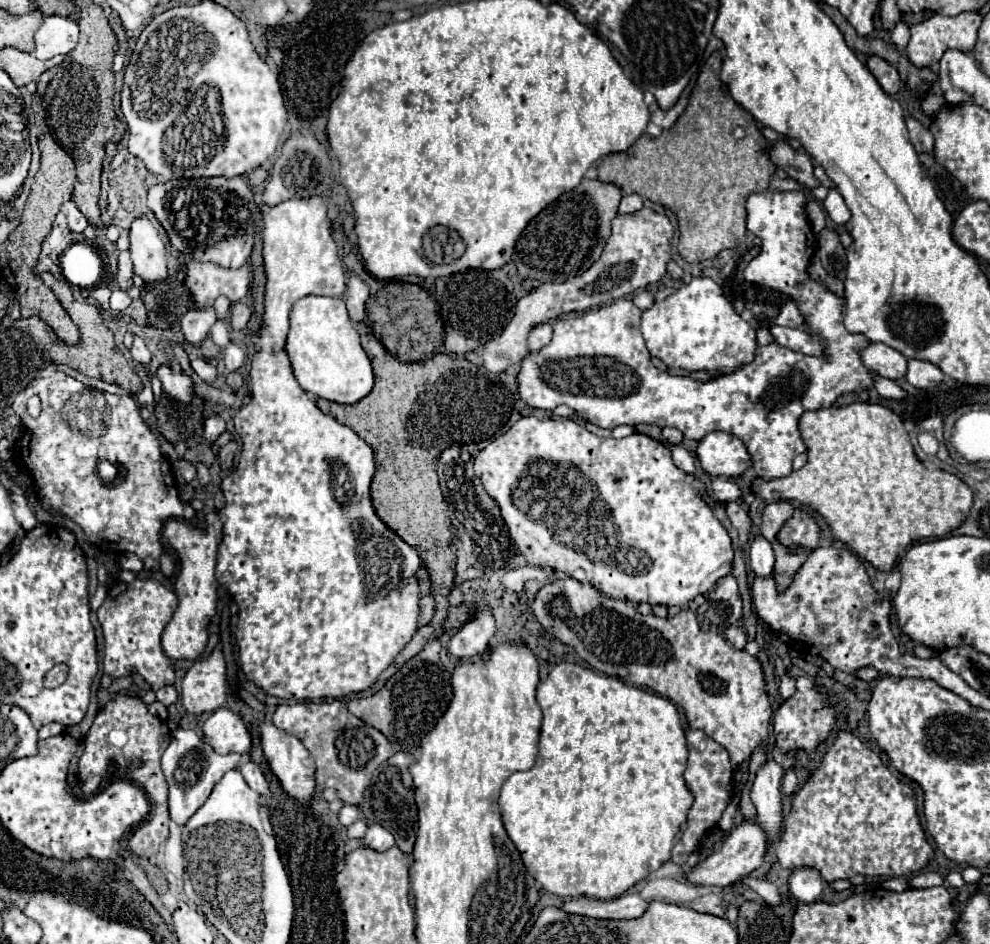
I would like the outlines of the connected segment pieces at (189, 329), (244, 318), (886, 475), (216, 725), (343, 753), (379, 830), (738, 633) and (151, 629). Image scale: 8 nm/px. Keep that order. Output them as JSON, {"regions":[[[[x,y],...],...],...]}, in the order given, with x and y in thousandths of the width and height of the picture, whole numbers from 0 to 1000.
{"regions":[[[[193,325],[185,338],[183,338],[183,351],[187,355],[187,361],[195,368],[203,368],[205,361],[209,359],[209,353],[213,349],[213,344],[219,340],[217,336],[217,327],[211,329],[199,329],[197,325]]],[[[237,321],[233,325],[233,346],[235,349],[247,349],[249,342],[252,342],[252,338],[254,338],[252,325],[245,327],[245,321]]],[[[860,427],[854,431],[841,429],[835,433],[815,435],[807,444],[807,459],[815,471],[815,490],[807,499],[775,510],[773,514],[765,507],[763,522],[775,533],[805,531],[825,541],[837,556],[841,569],[854,575],[864,588],[878,594],[886,605],[900,605],[920,575],[940,569],[955,569],[979,546],[983,533],[981,518],[961,501],[932,495],[922,480],[912,446],[890,429]]],[[[227,749],[215,753],[205,766],[205,785],[221,800],[233,796],[249,798],[254,791],[254,779],[245,768],[245,762]]],[[[346,743],[334,745],[300,745],[300,747],[282,747],[276,760],[278,770],[290,774],[304,783],[308,793],[316,800],[318,806],[318,829],[320,838],[338,836],[340,846],[351,853],[363,853],[367,846],[367,838],[373,832],[377,817],[393,804],[399,796],[395,785],[381,774],[379,770],[367,766],[357,755],[351,753]]],[[[373,874],[371,882],[369,882],[369,895],[379,901],[391,901],[399,895],[399,889],[385,874]]],[[[746,662],[736,664],[736,666],[732,668],[732,675],[734,675],[734,679],[736,679],[738,683],[742,683],[744,688],[751,688],[753,681],[755,681],[755,673],[753,673],[753,668],[751,668]]],[[[136,613],[134,618],[118,618],[116,622],[112,622],[108,635],[98,645],[98,654],[106,675],[104,713],[114,719],[140,713],[155,728],[155,732],[175,726],[177,711],[173,698],[165,692],[163,671],[173,658],[177,643],[177,628],[157,613]]]]}

